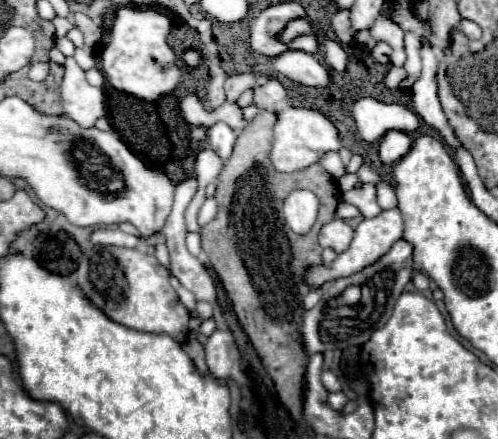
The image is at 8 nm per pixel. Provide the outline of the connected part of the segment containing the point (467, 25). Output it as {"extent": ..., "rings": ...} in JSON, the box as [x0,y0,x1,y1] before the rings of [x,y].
{"extent":[458,19,482,39],"rings":[[[462,19],[462,21],[458,23],[458,27],[460,27],[462,33],[466,33],[470,39],[480,39],[480,37],[482,37],[482,27],[480,27],[476,21]]]}

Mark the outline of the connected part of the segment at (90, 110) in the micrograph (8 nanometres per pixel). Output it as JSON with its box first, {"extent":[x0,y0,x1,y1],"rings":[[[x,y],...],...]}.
{"extent":[60,57,106,129],"rings":[[[74,57],[66,59],[64,69],[66,73],[64,73],[60,91],[62,91],[66,117],[74,119],[80,127],[86,127],[86,129],[94,127],[96,121],[106,115],[102,89],[92,87],[86,81],[86,73],[74,61]]]}

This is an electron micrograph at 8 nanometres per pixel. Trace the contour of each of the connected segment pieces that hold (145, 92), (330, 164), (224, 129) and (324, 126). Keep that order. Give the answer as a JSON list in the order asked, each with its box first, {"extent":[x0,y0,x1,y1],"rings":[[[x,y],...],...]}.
[{"extent":[100,7,182,101],"rings":[[[120,7],[112,25],[112,39],[102,53],[100,71],[118,91],[130,93],[134,97],[156,101],[158,97],[172,93],[182,77],[176,53],[170,49],[166,37],[170,31],[168,15],[156,9]]]},{"extent":[320,153,346,179],"rings":[[[328,153],[328,155],[320,161],[320,165],[322,165],[334,179],[338,179],[338,177],[342,177],[342,175],[346,173],[346,167],[344,167],[344,163],[342,163],[342,159],[340,159],[338,153]]]},{"extent":[208,123,236,161],"rings":[[[216,123],[212,129],[208,129],[208,143],[210,143],[210,149],[222,159],[226,161],[232,153],[232,147],[234,147],[234,141],[236,141],[236,131],[230,129],[226,123]]]},{"extent":[272,107,340,171],"rings":[[[286,107],[278,111],[278,121],[274,125],[274,147],[272,147],[272,163],[278,171],[302,171],[312,163],[320,161],[328,151],[340,151],[340,133],[334,123],[314,109],[296,109]]]}]

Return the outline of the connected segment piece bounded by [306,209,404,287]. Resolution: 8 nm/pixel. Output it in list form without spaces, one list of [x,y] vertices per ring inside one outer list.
[[[390,209],[390,211],[382,211],[380,215],[372,217],[372,219],[364,219],[356,231],[354,231],[354,239],[350,243],[350,247],[338,255],[338,259],[332,265],[322,265],[322,267],[314,267],[306,271],[306,283],[318,287],[324,285],[330,279],[338,279],[338,277],[348,277],[350,273],[356,273],[358,269],[364,269],[366,265],[372,265],[374,261],[378,261],[378,257],[382,257],[398,239],[402,239],[402,231],[404,231],[404,221],[402,215],[398,213],[398,209]]]

